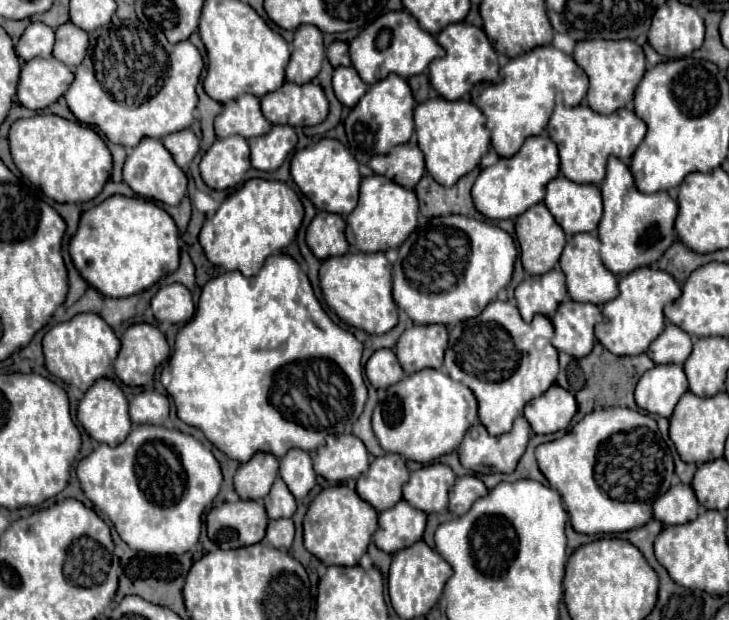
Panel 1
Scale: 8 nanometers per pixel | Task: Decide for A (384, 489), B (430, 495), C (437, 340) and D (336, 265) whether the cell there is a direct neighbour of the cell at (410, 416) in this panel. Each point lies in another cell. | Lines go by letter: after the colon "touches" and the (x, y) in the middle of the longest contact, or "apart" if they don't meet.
A: touches (397, 453)
B: touches (428, 464)
C: touches (424, 369)
D: apart

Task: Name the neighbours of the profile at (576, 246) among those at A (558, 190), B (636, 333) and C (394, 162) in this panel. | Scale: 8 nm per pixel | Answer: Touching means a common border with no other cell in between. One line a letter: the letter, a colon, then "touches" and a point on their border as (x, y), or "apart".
A: touches (581, 233)
B: touches (615, 297)
C: apart

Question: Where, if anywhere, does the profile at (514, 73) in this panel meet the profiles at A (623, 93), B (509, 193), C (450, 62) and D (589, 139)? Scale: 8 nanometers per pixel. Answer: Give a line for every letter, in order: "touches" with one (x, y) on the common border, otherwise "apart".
A: touches (584, 73)
B: touches (521, 145)
C: touches (486, 82)
D: touches (553, 109)

